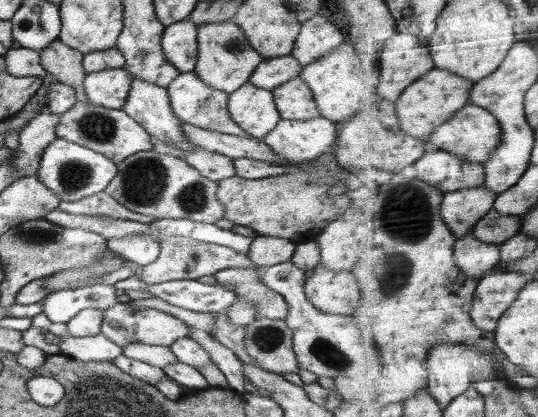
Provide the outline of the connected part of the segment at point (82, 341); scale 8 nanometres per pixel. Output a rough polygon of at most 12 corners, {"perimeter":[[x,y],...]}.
{"perimeter":[[43,312],[35,328],[59,336],[59,354],[75,361],[112,363],[122,348],[101,332],[71,336]]}

